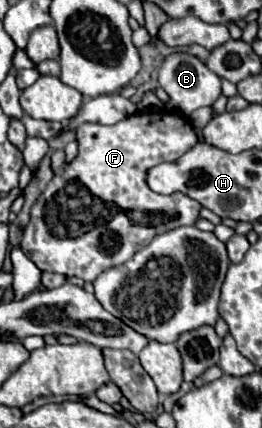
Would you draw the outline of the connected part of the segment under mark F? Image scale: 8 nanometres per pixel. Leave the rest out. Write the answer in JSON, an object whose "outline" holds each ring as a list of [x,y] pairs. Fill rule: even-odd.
{"outline":[[[150,111],[150,113],[134,113],[116,125],[98,125],[98,123],[82,123],[76,129],[78,155],[64,167],[60,175],[56,175],[48,187],[40,193],[36,203],[30,209],[30,221],[22,235],[22,251],[34,261],[40,271],[52,271],[60,275],[76,275],[84,281],[94,281],[102,271],[122,265],[136,251],[146,247],[156,235],[166,233],[170,229],[182,225],[194,225],[202,205],[184,195],[160,195],[148,189],[146,171],[164,163],[178,161],[188,149],[198,143],[198,135],[190,121],[172,111]],[[90,221],[98,221],[90,229]],[[134,221],[156,221],[156,227],[148,227]]]}

